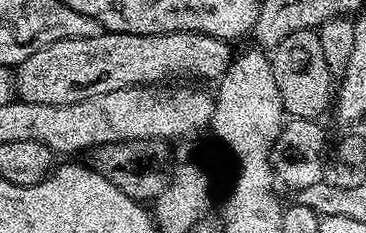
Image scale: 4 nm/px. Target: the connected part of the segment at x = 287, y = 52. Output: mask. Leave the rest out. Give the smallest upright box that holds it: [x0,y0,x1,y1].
[270,28,334,120]

